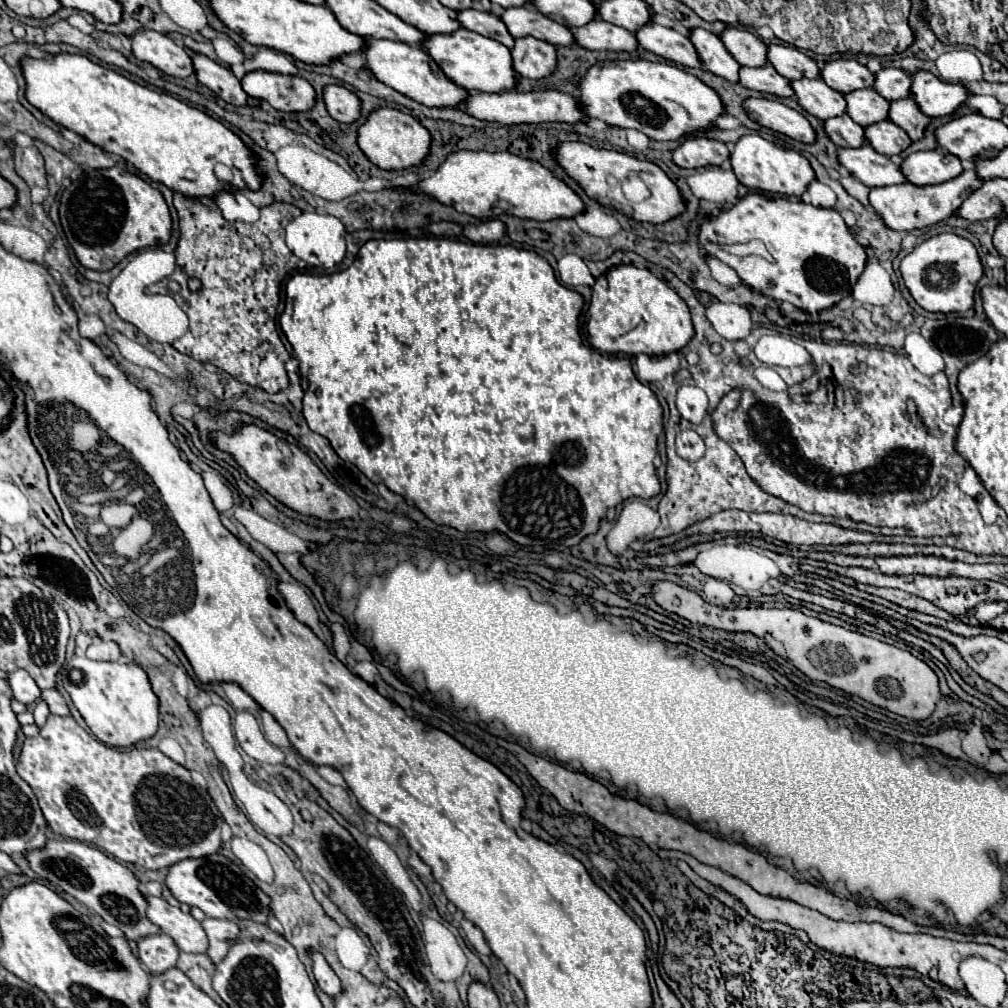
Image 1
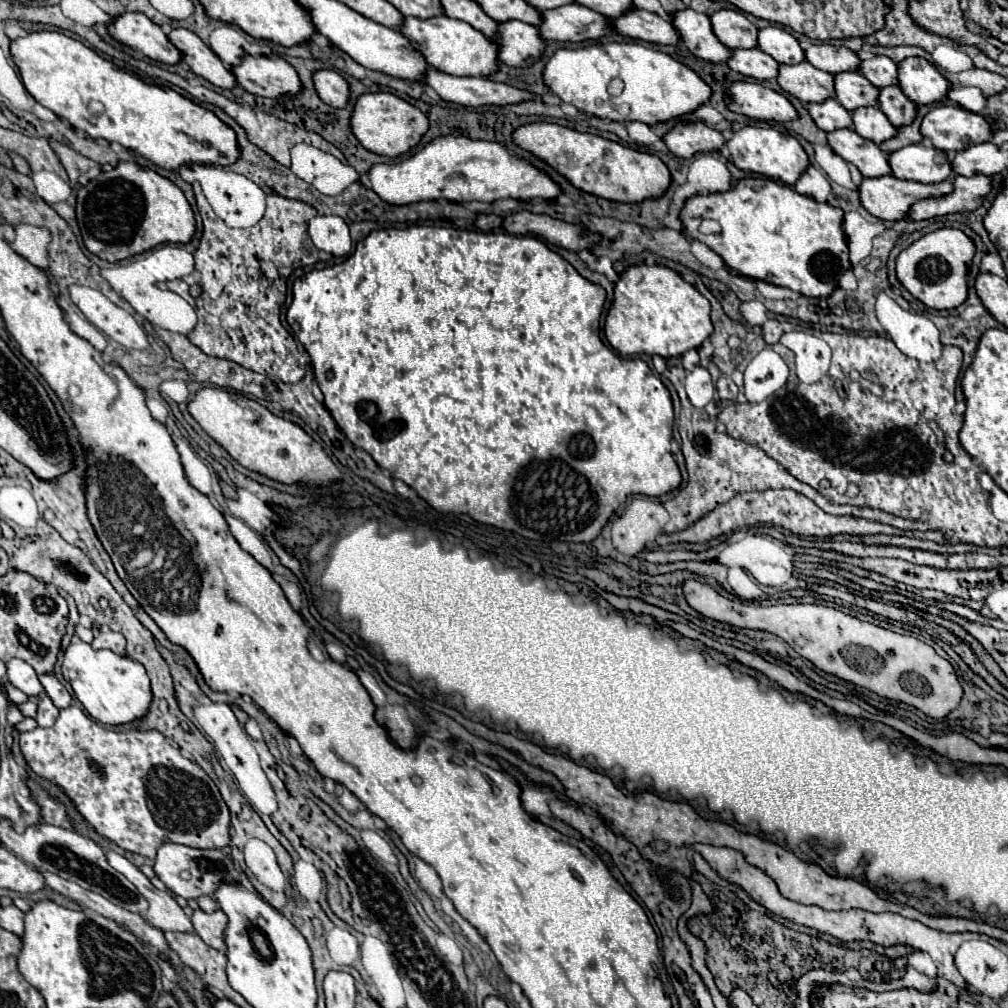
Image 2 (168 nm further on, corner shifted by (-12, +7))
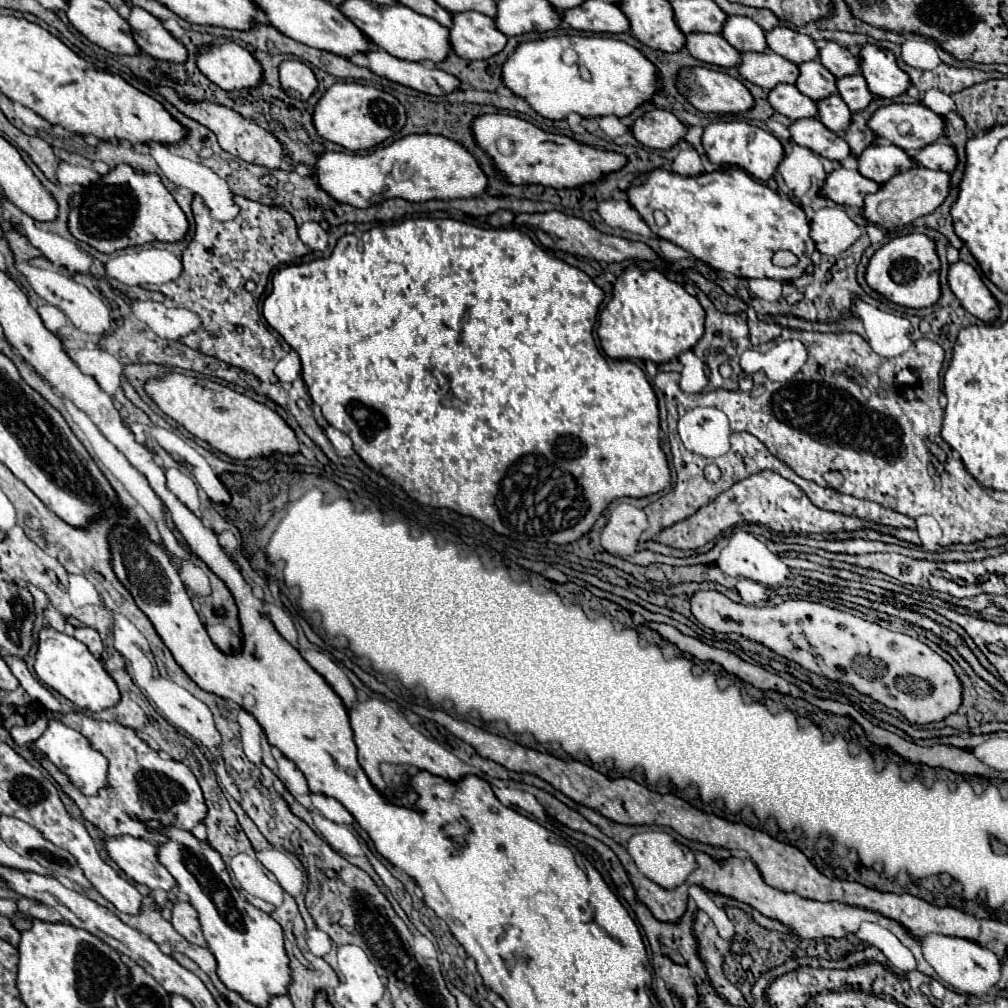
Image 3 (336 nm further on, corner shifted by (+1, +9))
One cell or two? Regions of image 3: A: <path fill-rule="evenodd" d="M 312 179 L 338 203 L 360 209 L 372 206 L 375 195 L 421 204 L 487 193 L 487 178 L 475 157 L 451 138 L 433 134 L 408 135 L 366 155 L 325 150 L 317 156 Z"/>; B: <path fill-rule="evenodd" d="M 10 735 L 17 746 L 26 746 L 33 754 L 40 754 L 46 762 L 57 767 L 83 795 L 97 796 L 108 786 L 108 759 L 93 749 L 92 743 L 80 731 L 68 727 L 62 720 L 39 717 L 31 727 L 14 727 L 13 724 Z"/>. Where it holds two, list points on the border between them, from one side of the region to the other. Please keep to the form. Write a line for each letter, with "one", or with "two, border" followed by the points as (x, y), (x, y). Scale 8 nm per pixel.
A: one
B: two, border (47, 719), (41, 733), (25, 745)

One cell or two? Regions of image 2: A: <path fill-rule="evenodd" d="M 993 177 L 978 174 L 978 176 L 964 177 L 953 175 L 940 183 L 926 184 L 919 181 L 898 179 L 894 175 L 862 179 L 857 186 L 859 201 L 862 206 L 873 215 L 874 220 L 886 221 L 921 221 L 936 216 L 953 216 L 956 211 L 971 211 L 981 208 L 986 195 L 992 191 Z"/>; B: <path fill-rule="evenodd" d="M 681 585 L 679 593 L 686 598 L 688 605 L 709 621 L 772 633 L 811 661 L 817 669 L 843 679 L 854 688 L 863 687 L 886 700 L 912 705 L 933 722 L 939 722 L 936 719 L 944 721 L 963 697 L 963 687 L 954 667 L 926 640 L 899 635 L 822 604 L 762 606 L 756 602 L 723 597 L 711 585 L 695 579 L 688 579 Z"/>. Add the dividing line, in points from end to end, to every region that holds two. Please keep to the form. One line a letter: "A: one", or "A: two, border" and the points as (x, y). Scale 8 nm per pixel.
A: two, border (954, 175), (953, 190), (949, 194), (918, 200), (909, 209), (907, 219)
B: one

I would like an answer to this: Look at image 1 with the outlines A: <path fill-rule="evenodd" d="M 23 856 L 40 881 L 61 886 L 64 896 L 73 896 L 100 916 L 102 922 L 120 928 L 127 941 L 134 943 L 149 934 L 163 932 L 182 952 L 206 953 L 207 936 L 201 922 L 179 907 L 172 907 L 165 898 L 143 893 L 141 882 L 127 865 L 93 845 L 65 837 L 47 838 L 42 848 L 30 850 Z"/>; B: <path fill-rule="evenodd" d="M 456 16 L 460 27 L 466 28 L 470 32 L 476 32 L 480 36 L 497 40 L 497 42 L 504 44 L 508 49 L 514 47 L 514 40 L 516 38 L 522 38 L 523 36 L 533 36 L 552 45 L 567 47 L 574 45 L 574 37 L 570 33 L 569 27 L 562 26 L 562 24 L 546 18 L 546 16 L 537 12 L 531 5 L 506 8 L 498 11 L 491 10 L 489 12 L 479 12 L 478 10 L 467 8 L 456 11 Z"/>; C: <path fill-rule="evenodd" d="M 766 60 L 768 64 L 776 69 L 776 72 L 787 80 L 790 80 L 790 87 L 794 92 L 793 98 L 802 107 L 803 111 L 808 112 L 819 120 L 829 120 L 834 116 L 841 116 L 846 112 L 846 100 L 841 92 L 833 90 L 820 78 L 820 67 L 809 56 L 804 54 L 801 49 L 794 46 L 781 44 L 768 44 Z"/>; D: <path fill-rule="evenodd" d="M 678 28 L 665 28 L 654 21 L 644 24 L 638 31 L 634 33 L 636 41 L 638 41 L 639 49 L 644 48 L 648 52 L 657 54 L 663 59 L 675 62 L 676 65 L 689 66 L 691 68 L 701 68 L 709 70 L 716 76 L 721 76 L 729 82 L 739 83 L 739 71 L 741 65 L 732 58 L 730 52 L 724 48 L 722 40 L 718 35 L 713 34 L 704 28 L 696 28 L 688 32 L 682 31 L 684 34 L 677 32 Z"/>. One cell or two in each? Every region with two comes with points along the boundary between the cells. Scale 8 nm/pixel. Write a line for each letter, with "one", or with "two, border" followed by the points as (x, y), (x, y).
A: two, border (144, 893), (147, 904), (145, 917), (160, 931)
B: two, border (498, 11), (499, 19), (515, 38)
C: two, border (819, 77), (801, 77), (790, 81)
D: two, border (688, 32), (689, 41), (697, 53), (702, 66)

